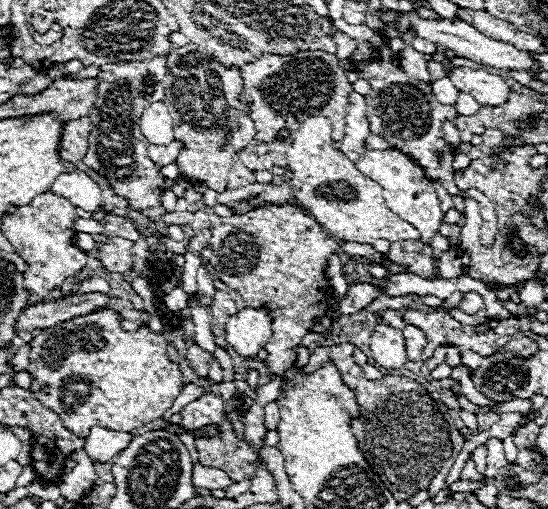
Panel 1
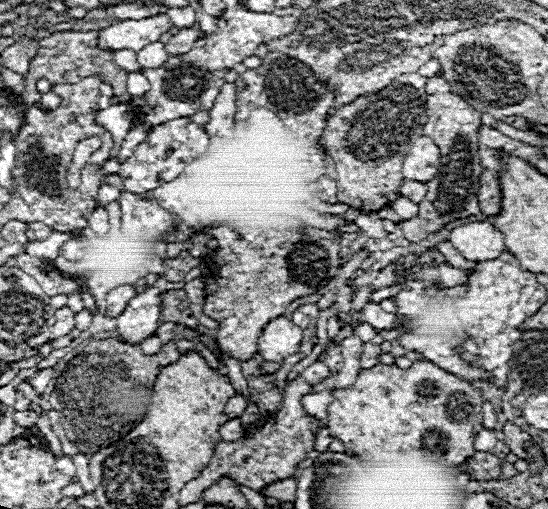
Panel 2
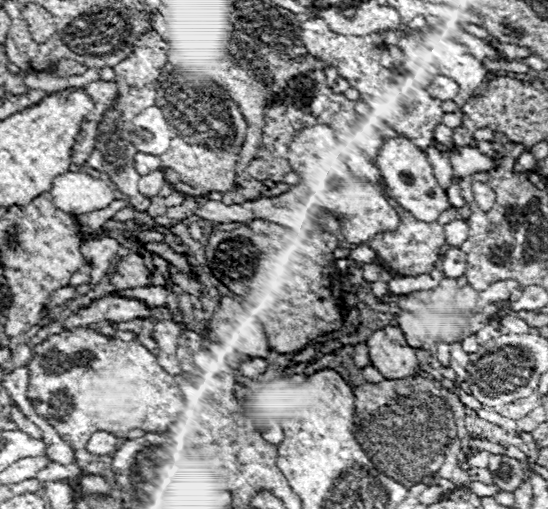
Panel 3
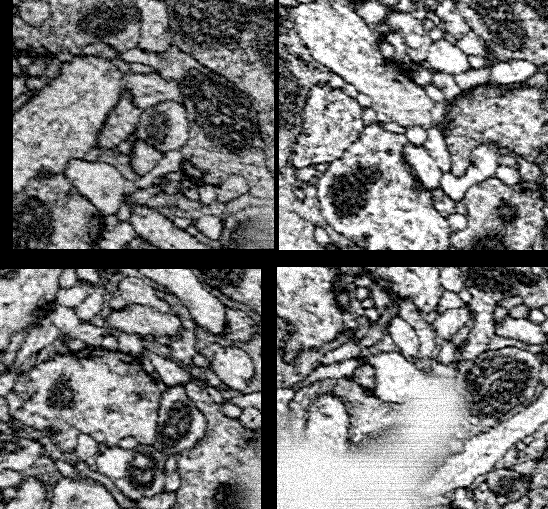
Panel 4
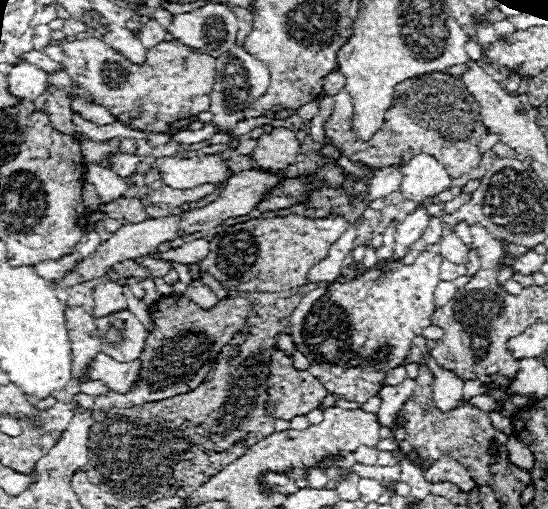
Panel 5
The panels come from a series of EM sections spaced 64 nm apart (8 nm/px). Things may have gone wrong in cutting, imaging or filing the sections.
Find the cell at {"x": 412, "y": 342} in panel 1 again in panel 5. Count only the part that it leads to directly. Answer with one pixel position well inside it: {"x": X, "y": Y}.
{"x": 409, "y": 231}

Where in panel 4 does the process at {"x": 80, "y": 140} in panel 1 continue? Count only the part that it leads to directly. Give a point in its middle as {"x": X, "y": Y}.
{"x": 125, "y": 118}

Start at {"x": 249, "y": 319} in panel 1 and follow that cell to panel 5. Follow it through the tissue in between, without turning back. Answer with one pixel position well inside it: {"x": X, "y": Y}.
{"x": 279, "y": 149}

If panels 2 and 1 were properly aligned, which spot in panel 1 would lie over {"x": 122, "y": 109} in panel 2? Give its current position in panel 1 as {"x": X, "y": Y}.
{"x": 457, "y": 153}

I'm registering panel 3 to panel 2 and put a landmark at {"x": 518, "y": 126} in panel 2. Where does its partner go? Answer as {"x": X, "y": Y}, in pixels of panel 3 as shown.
{"x": 67, "y": 72}

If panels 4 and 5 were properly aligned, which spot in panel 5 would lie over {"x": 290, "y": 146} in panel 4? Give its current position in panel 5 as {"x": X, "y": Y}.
{"x": 255, "y": 357}

